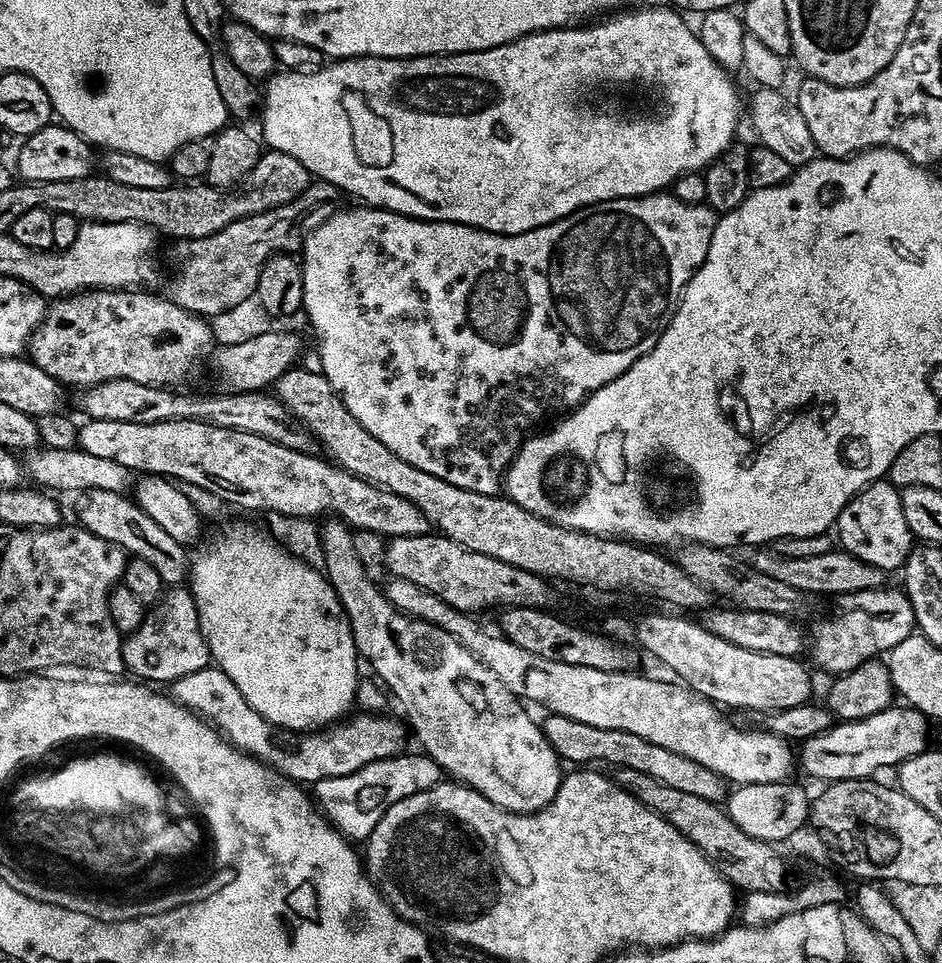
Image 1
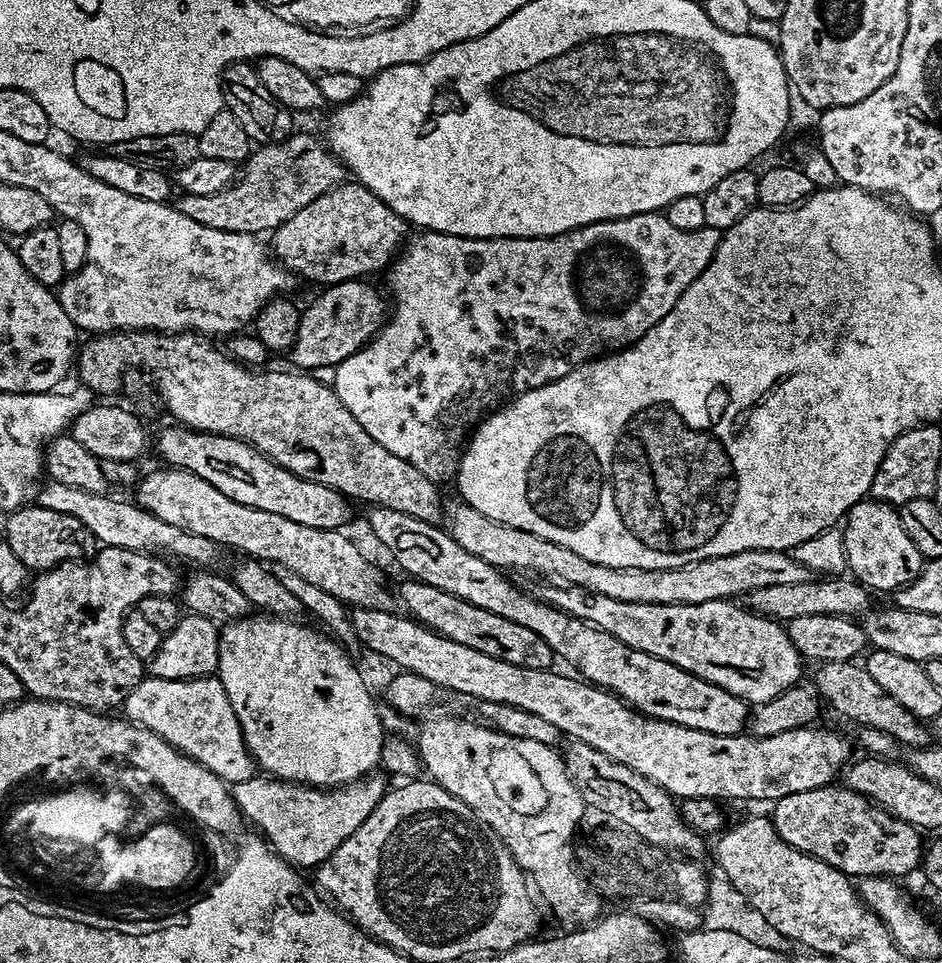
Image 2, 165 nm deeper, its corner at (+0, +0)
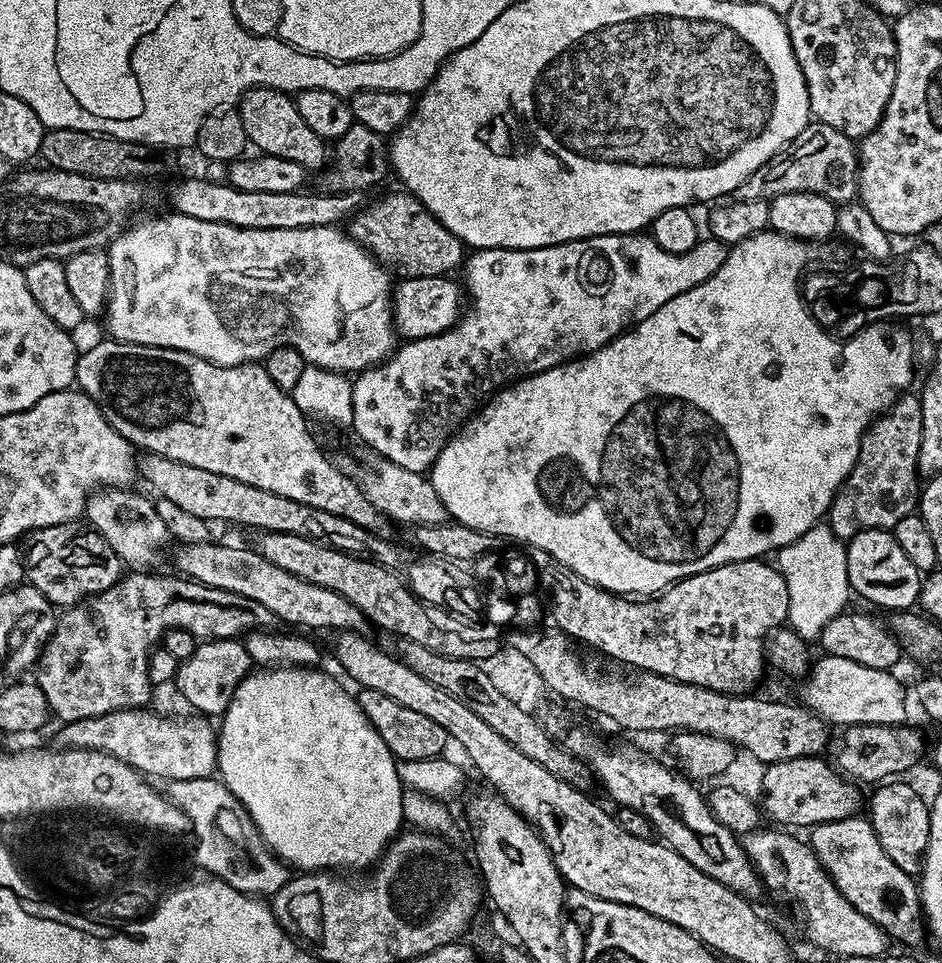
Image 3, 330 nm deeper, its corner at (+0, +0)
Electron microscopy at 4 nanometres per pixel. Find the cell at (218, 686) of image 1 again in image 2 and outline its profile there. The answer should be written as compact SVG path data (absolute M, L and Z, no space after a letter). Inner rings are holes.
M145 675L125 698L122 712L131 723L139 724L181 754L192 757L229 786L257 775L258 765L248 753L234 706L230 706L230 698L226 698L219 675L199 676L193 680L167 680Z

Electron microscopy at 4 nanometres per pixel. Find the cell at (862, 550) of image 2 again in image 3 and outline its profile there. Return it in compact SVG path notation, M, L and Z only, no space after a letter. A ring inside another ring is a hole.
M860 528L846 544L848 587L872 604L885 604L888 610L908 610L919 601L922 574L906 558L895 535L886 528Z

